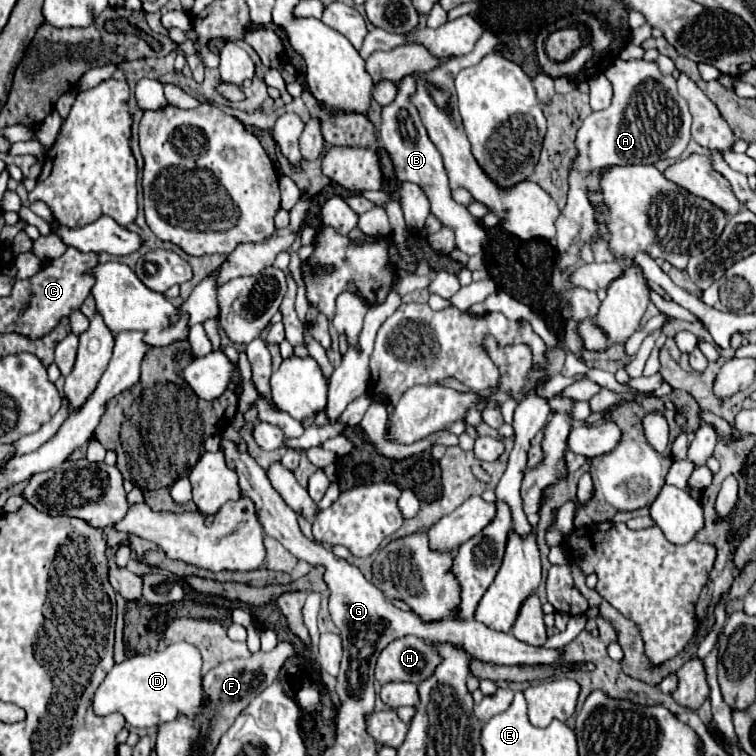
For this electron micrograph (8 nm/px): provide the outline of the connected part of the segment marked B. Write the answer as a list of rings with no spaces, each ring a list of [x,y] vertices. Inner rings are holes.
[[[405,76],[397,82],[397,98],[393,104],[383,108],[383,122],[379,128],[379,136],[383,142],[383,148],[387,150],[387,154],[391,156],[393,168],[395,168],[395,176],[397,180],[405,180],[405,182],[413,182],[417,184],[429,198],[431,204],[431,214],[447,228],[451,228],[455,232],[455,242],[457,248],[469,256],[473,254],[481,254],[483,244],[485,244],[485,228],[481,228],[481,222],[477,218],[471,216],[471,212],[453,200],[451,196],[451,188],[449,188],[449,180],[447,180],[447,172],[445,166],[441,162],[441,154],[439,150],[433,146],[433,142],[427,136],[427,130],[419,118],[417,108],[413,108],[413,104],[409,104],[409,96],[415,92],[415,80],[411,76]]]

